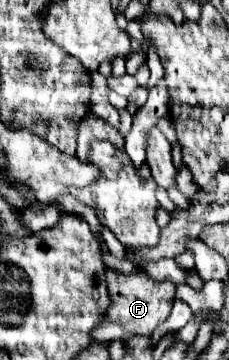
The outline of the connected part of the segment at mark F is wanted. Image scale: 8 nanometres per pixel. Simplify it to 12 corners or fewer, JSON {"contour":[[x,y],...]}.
{"contour":[[106,271],[106,321],[152,335],[176,285],[146,271]]}

